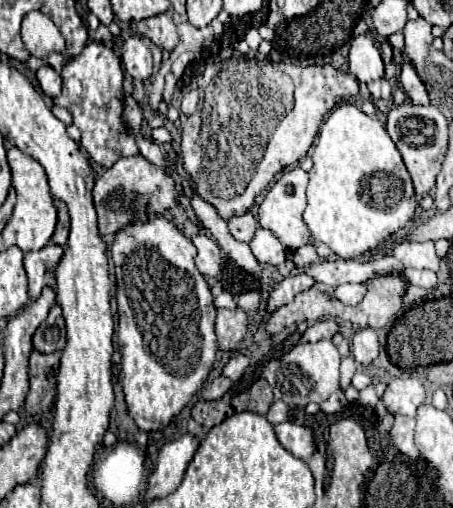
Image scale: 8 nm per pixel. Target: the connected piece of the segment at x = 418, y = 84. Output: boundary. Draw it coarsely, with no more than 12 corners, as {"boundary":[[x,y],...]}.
{"boundary":[[405,57],[399,77],[413,105],[429,105],[415,65]]}

